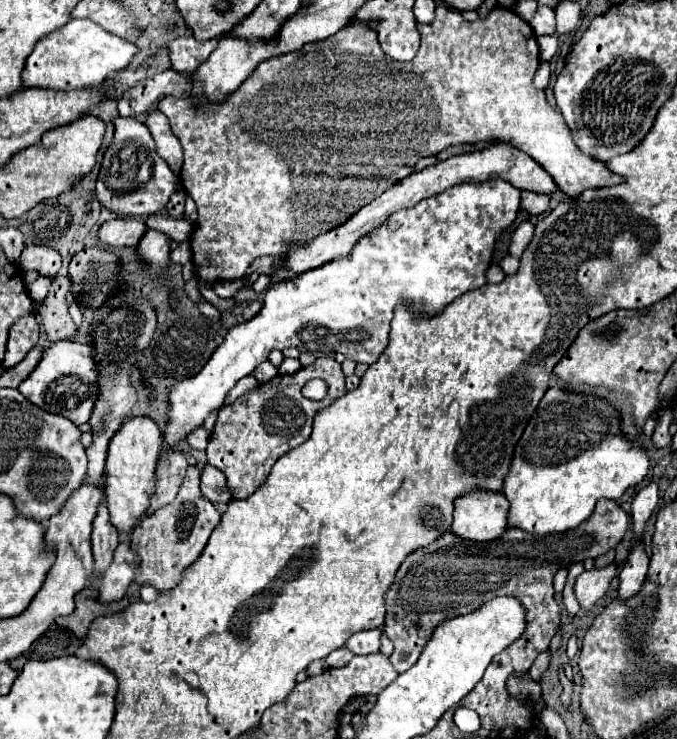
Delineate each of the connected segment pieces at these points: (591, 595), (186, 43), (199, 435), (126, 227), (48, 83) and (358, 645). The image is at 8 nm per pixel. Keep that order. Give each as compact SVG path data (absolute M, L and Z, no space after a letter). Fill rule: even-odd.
M608 565L602 569L584 571L574 583L574 595L582 609L590 609L608 589L612 577L616 573L616 565Z
M184 35L180 39L174 39L168 49L170 49L170 59L172 67L182 73L192 73L200 63L204 63L212 51L216 51L218 39L208 39L208 41L198 41L192 35Z
M200 427L200 429L196 429L194 433L190 433L188 443L190 443L190 447L192 447L192 449L204 451L204 449L206 449L206 445L208 445L208 439L210 439L210 435Z
M112 219L98 229L98 239L110 247L136 247L144 231L142 219Z
M72 19L62 29L52 31L36 43L34 51L26 59L22 83L24 87L50 87L64 91L98 85L114 73L122 71L136 53L138 47L134 43L128 43L122 37L104 31L96 23L90 23L90 19Z
M380 629L358 631L356 635L352 635L348 639L346 647L354 655L372 655L372 653L378 653L378 649L380 649L380 637L382 637L382 631Z

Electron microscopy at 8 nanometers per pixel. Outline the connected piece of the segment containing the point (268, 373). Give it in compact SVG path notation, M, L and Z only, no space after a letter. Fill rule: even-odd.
M268 361L262 367L258 367L258 371L254 371L254 377L258 379L258 383L266 383L268 379L274 379L278 375L278 369Z

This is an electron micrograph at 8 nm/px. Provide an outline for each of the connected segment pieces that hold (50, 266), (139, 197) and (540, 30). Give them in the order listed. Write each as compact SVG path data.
M26 245L20 257L22 267L32 267L40 275L56 275L60 271L58 251L42 245Z
M114 119L116 133L112 145L104 153L104 163L96 181L98 201L120 217L142 217L162 211L174 191L180 189L178 175L156 153L154 139L144 123L138 119Z
M538 5L534 19L530 21L530 27L536 35L556 35L556 23L554 23L554 11L546 5Z

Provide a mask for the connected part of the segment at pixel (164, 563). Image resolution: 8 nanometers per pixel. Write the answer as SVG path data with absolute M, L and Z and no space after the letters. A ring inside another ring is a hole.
M188 467L178 497L154 515L142 519L142 523L132 531L130 547L140 557L134 571L134 581L140 587L150 585L160 593L174 589L182 581L184 571L202 555L212 531L218 525L220 513L200 493L200 469Z

